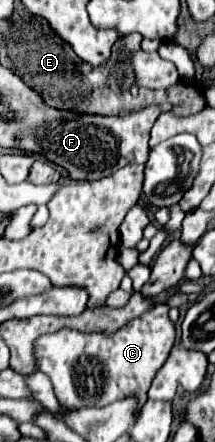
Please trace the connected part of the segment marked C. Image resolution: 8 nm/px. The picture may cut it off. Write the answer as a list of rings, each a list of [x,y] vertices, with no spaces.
[[[155,306],[153,310],[147,310],[145,314],[133,318],[129,324],[119,328],[117,332],[97,332],[97,334],[81,334],[79,330],[59,330],[53,334],[43,334],[37,338],[33,346],[35,354],[35,368],[49,376],[53,390],[57,394],[57,400],[61,406],[67,408],[103,408],[111,402],[123,400],[123,398],[135,398],[137,408],[133,416],[141,412],[141,406],[147,402],[147,390],[153,382],[153,376],[157,370],[165,364],[169,350],[175,342],[175,324],[169,318],[169,306]]]

